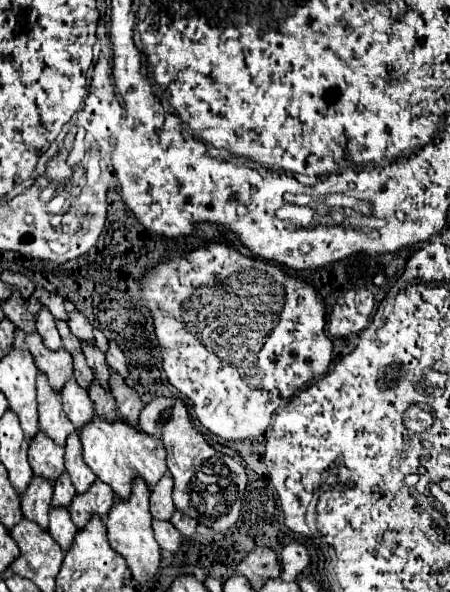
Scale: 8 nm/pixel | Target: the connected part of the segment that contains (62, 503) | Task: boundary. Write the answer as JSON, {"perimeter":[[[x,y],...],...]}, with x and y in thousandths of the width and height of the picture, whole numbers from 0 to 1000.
{"perimeter":[[[151,799],[133,802],[133,809],[120,816],[120,840],[116,840],[116,856],[151,856],[164,843],[169,829],[160,823],[160,813],[151,809]]]}

